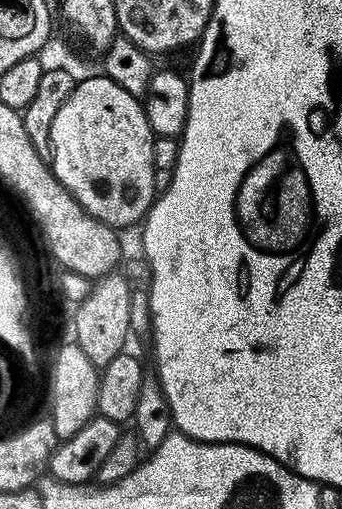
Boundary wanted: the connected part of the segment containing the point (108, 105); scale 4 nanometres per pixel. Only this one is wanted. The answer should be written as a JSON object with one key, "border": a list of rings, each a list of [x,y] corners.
{"border":[[[107,75],[89,76],[78,83],[77,89],[63,102],[55,126],[51,126],[53,159],[51,167],[57,181],[69,191],[96,220],[101,220],[114,230],[128,224],[144,221],[153,206],[153,131],[147,122],[144,103],[132,96],[122,86],[117,86]]]}

